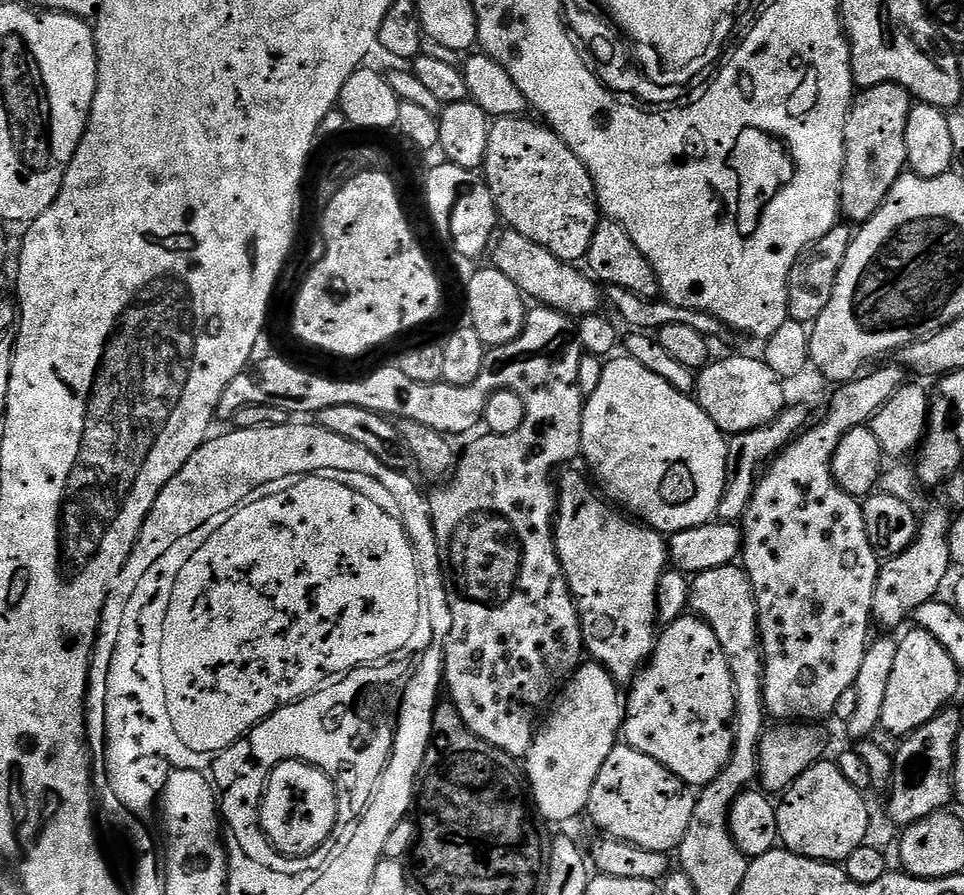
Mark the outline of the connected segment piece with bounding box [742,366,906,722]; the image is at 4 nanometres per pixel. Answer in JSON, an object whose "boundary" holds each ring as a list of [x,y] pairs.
{"boundary":[[[899,366],[892,368],[880,368],[877,372],[869,371],[861,374],[848,383],[839,385],[831,393],[827,401],[826,409],[828,413],[811,426],[805,427],[793,439],[792,443],[780,449],[778,455],[767,465],[766,471],[756,481],[756,489],[750,498],[750,506],[744,511],[742,521],[742,535],[744,537],[744,547],[742,549],[742,567],[745,574],[750,578],[754,598],[756,599],[756,609],[758,610],[758,622],[760,623],[760,649],[764,655],[764,706],[769,717],[773,716],[776,722],[824,722],[827,716],[831,717],[838,706],[838,698],[846,694],[846,690],[855,688],[858,670],[862,670],[862,662],[868,655],[868,627],[873,627],[874,617],[872,615],[872,603],[874,602],[874,590],[876,589],[876,579],[880,573],[881,561],[874,554],[870,546],[870,538],[866,538],[866,522],[864,521],[864,510],[861,501],[852,496],[849,492],[844,492],[838,482],[832,476],[832,459],[838,450],[838,442],[852,428],[863,428],[875,416],[878,409],[886,403],[899,388],[906,383],[905,369]]]}

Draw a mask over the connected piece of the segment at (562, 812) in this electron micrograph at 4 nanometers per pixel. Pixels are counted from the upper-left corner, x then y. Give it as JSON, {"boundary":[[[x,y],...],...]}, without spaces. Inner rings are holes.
{"boundary":[[[584,662],[568,677],[551,708],[548,721],[539,725],[532,740],[526,775],[541,817],[560,824],[588,807],[594,778],[598,778],[602,762],[610,758],[610,750],[616,747],[622,732],[622,692],[602,665]]]}

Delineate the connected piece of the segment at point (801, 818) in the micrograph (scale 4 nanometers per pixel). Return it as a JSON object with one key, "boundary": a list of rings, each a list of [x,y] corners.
{"boundary":[[[825,758],[818,764],[811,764],[789,788],[784,789],[776,804],[776,813],[778,814],[778,834],[780,835],[779,843],[787,848],[789,852],[794,852],[798,856],[805,856],[811,860],[823,860],[825,862],[843,862],[847,860],[850,854],[854,854],[854,850],[858,850],[861,844],[869,839],[868,837],[868,804],[865,793],[854,790],[854,786],[850,786],[850,782],[846,782],[846,778],[842,775],[839,763],[830,762],[831,759]]]}

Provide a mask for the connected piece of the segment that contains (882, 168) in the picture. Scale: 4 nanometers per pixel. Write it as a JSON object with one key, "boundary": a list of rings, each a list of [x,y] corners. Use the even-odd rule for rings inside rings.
{"boundary":[[[879,84],[865,88],[853,99],[844,131],[844,173],[840,179],[840,210],[845,221],[853,220],[848,222],[859,226],[871,219],[884,204],[894,182],[898,182],[898,178],[904,175],[908,163],[906,122],[913,103],[913,97],[900,84]]]}

